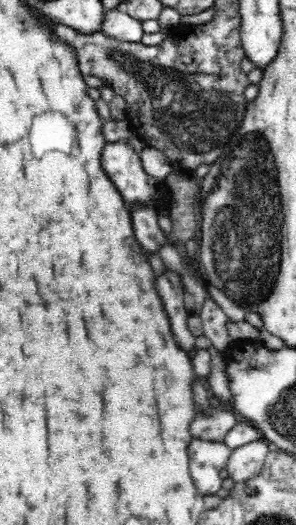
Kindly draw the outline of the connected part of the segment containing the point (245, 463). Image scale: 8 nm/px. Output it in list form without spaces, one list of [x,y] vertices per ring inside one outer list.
[[[262,439],[232,449],[225,467],[230,479],[238,483],[238,481],[258,475],[258,472],[264,467],[266,456],[271,448],[271,445]]]

